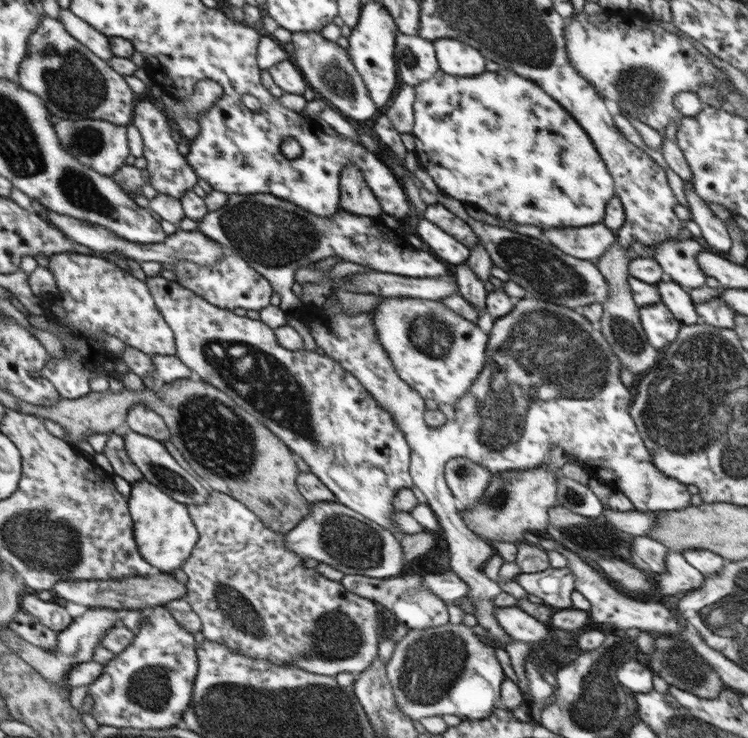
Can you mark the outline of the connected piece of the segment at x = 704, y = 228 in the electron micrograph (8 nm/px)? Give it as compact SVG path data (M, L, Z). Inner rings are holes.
M684 181L683 191L686 193L686 199L682 202L688 204L691 212L691 220L694 220L700 227L708 248L717 255L727 254L732 246L732 239L728 235L724 221L718 218L707 207L706 201L702 200L693 191L692 181Z

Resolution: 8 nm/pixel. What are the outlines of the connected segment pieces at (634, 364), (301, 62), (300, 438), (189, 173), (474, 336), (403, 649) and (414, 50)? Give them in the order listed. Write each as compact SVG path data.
M616 235L612 246L595 262L598 270L606 279L609 292L606 302L603 304L603 315L600 320L601 333L605 336L624 368L627 368L634 374L643 374L643 372L646 372L646 370L649 370L656 364L658 351L646 338L646 333L639 317L640 307L632 298L632 291L628 282L631 260L628 259L628 248L620 246Z
M317 32L292 33L296 50L296 64L317 97L324 99L330 107L355 124L371 119L376 115L376 107L368 94L358 69L350 62L347 50L336 42L325 40Z
M160 274L146 277L158 310L173 330L176 356L194 372L196 378L227 394L238 406L269 428L295 454L308 464L309 472L334 494L335 501L364 518L382 526L395 537L402 536L391 520L394 494L402 488L412 489L411 451L405 434L358 379L343 370L333 358L302 348L291 351L278 341L274 329L260 319L238 316L209 302L189 288Z
M138 100L132 124L143 138L143 156L147 162L146 170L150 175L148 183L160 194L167 194L172 198L182 198L187 190L196 186L198 177L194 169L187 163L186 157L178 151L178 144L170 135L173 121L160 105L154 104L150 100Z
M380 296L382 303L375 308L375 324L379 343L385 348L398 376L407 382L426 400L435 400L438 404L455 404L470 390L475 378L486 366L486 345L488 335L476 322L466 320L452 312L441 301L409 299L405 296Z
M446 623L434 628L422 630L409 629L407 634L395 644L393 655L386 664L386 674L390 686L393 688L397 707L402 709L412 720L420 720L429 716L443 716L454 714L464 719L483 719L490 716L501 700L501 686L506 675L496 657L496 646L486 644L480 639L472 627L463 623Z
M399 30L395 40L393 56L401 84L415 87L437 74L439 63L432 43Z

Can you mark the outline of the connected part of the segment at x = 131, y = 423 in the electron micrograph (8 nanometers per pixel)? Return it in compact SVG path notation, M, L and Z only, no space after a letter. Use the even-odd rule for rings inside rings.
M136 403L128 410L125 428L130 428L138 434L165 442L171 440L171 432L160 414L150 410L142 403Z

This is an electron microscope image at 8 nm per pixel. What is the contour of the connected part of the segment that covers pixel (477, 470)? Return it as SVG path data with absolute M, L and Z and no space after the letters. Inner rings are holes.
M466 457L450 458L444 470L445 482L452 496L462 503L466 510L478 506L478 500L492 481L490 475L492 473L486 467Z

